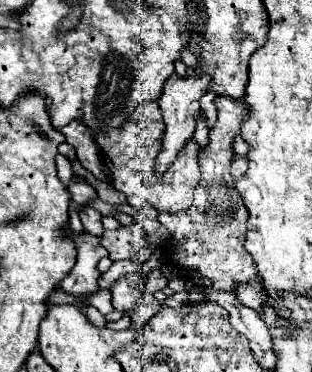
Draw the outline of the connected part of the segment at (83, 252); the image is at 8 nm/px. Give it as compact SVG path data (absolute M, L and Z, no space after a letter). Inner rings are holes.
M72 234L72 240L76 244L76 250L78 250L78 256L76 256L76 266L74 270L62 280L60 288L66 292L66 294L72 294L80 300L88 298L90 294L98 292L98 278L100 278L100 272L96 270L96 264L100 258L108 256L108 252L100 246L98 238L96 236L90 236L90 234Z

